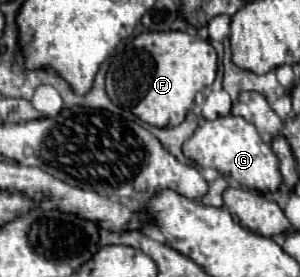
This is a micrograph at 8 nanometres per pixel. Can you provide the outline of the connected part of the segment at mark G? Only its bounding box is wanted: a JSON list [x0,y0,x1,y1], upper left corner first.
[183,116,283,194]

